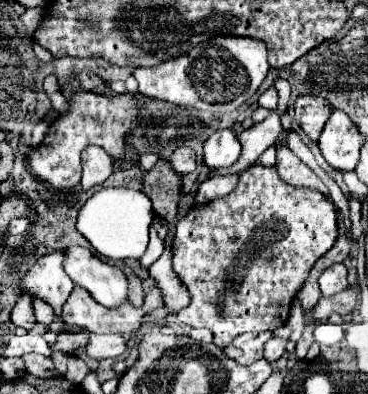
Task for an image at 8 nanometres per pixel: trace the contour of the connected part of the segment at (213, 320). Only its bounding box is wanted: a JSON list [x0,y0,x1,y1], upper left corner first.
[173,165,339,345]

